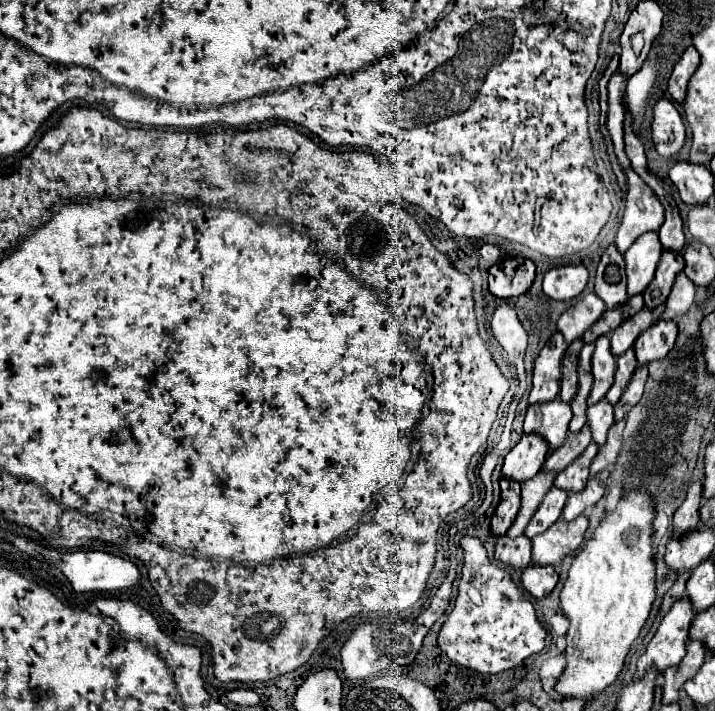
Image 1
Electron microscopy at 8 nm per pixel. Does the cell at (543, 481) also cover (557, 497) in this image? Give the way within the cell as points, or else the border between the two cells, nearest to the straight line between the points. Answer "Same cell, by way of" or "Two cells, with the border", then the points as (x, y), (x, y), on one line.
Two cells, with the border (524, 535), (526, 526), (528, 526), (536, 510), (540, 507), (545, 495), (554, 487)

